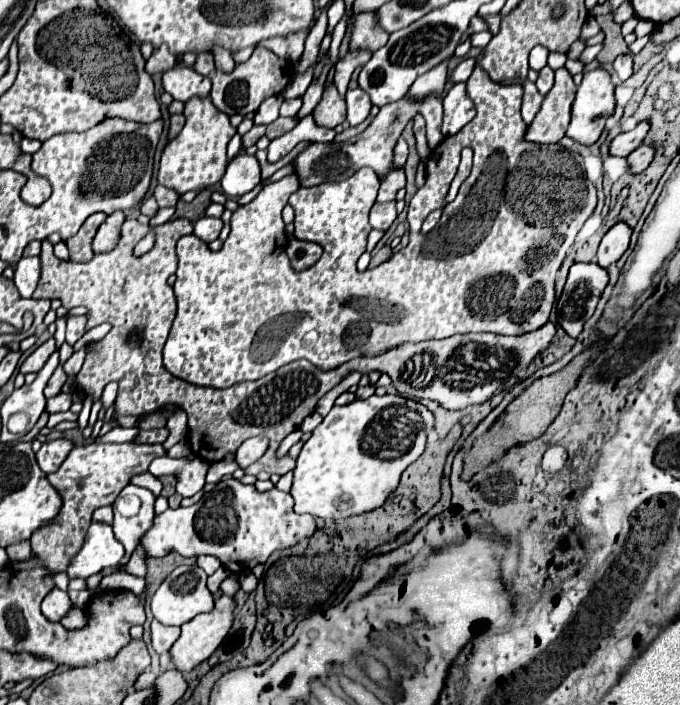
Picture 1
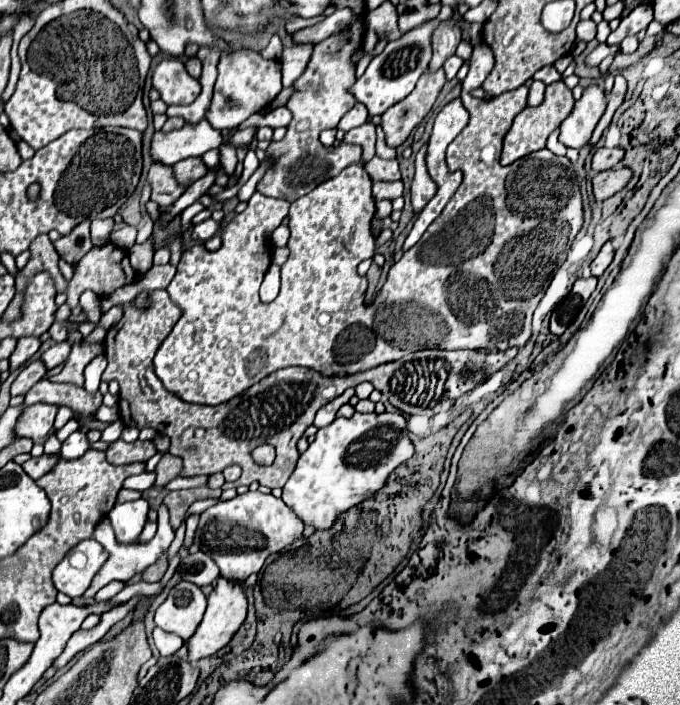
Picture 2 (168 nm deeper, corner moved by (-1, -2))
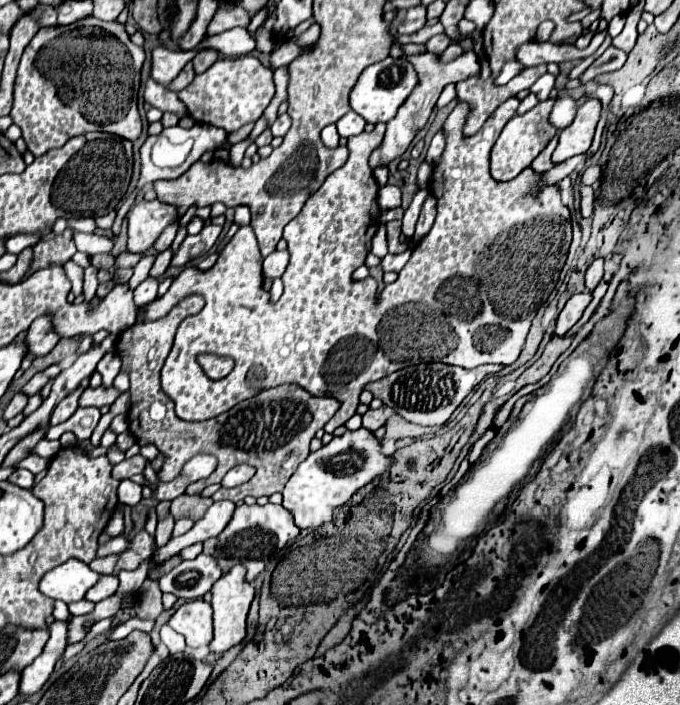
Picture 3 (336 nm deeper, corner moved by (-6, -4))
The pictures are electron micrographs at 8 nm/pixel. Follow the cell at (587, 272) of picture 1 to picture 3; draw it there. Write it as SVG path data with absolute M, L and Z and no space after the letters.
M588 291L578 293L578 295L572 295L572 297L568 299L566 307L562 309L562 313L560 313L558 321L556 321L556 335L558 335L558 337L564 337L564 335L568 333L568 329L582 317L582 313L584 313L584 309L588 307L590 299L592 299L592 295L590 295Z

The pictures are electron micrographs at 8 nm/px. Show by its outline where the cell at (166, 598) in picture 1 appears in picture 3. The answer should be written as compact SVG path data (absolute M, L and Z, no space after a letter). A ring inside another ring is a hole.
M196 599L188 601L172 615L168 625L184 635L188 652L192 659L204 660L210 653L208 645L212 641L212 607L210 603ZM198 647L198 648L196 648Z

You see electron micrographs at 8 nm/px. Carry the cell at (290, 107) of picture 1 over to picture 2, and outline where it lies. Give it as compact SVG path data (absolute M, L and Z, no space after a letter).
M277 107L277 109L273 109L273 111L265 113L265 115L255 113L253 117L249 117L247 121L244 121L237 128L237 131L247 127L255 127L255 125L257 125L257 127L269 125L269 127L277 129L277 127L285 127L285 125L289 125L289 121L291 121L291 111L289 111L287 107Z

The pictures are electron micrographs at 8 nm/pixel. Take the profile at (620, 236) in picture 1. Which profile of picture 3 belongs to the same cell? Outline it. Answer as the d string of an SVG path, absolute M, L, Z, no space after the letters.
M594 259L592 265L586 269L586 279L584 279L586 289L592 291L600 283L602 275L604 275L604 259Z

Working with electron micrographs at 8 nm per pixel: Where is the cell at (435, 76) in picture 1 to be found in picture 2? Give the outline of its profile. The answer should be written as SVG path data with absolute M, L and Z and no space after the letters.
M443 21L437 29L437 33L433 35L433 59L431 59L431 65L429 65L431 73L441 69L445 59L455 55L459 41L461 41L459 25L453 23L453 21Z

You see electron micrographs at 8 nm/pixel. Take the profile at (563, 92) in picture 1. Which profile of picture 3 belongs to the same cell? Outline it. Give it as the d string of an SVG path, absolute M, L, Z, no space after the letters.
M546 99L540 101L534 109L530 109L524 115L514 115L506 127L502 129L498 141L494 143L492 151L490 151L490 175L496 181L510 181L516 175L520 175L526 167L530 167L530 163L536 159L536 155L548 145L548 141L556 135L554 127L548 123L548 115L554 107L556 99Z

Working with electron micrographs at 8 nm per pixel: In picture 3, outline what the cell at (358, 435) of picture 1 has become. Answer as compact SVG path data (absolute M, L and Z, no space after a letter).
M364 427L358 431L346 431L342 437L334 437L328 445L308 455L308 459L288 479L282 491L282 505L294 515L294 523L300 529L322 527L332 521L336 507L348 503L360 487L370 483L376 475L382 475L390 463L392 459L380 453L380 441L374 433Z

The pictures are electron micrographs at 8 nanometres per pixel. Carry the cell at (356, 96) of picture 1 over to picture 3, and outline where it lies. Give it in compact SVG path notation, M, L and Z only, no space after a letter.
M354 111L346 113L346 115L336 123L340 137L352 137L352 135L358 135L358 133L364 131L364 125L366 125L366 121L364 121L360 115L354 115Z

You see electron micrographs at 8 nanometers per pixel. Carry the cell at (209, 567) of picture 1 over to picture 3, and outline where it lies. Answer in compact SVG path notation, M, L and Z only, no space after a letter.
M198 555L192 561L182 561L170 573L162 575L158 585L162 593L172 593L186 601L202 599L220 579L222 569L214 557Z

